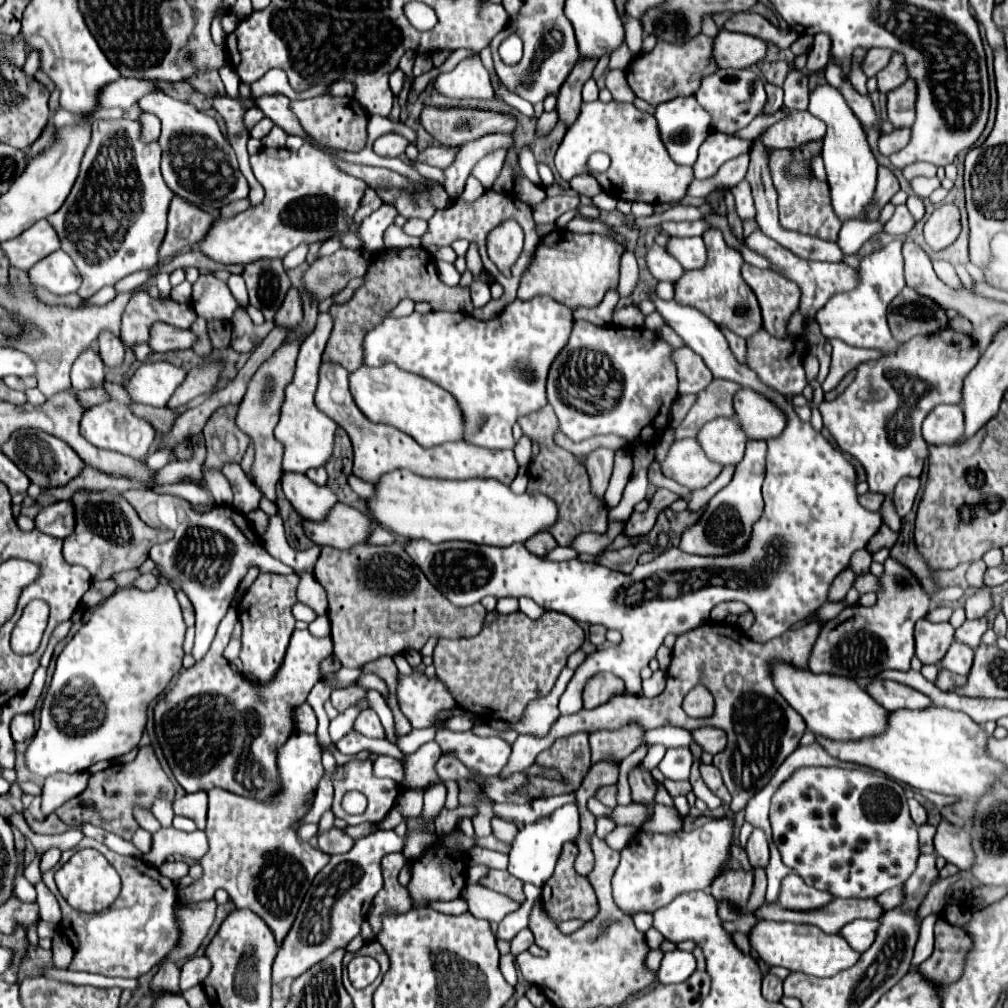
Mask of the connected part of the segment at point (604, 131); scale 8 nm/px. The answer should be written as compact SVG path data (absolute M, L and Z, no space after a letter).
M585 102L575 124L567 130L557 154L555 168L563 180L571 180L577 174L583 174L583 164L593 152L605 152L611 158L607 172L597 174L601 188L617 198L629 202L647 202L647 204L675 204L679 202L687 186L693 180L693 170L689 166L679 166L671 160L669 152L661 144L657 132L657 122L651 114L637 110L633 104L621 102Z

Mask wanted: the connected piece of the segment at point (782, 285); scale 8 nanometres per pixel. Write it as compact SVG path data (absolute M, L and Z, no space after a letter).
M743 264L743 278L759 300L763 328L773 336L785 336L787 320L799 306L797 286L783 276L765 274L765 270L757 270L751 264Z

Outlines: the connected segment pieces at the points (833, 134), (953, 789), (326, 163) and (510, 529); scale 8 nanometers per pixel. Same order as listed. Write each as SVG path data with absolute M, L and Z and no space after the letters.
M831 84L817 86L809 92L809 106L807 110L827 124L827 134L823 138L823 160L825 172L831 186L831 202L833 210L841 220L857 218L865 220L865 208L873 202L875 182L877 182L877 160L869 148L867 134L853 116L851 108L845 104L841 92L837 92Z
M929 706L925 710L901 708L897 712L889 712L889 728L881 736L847 742L815 736L815 740L833 758L879 770L885 776L905 782L917 790L931 790L957 798L963 798L963 794L975 800L981 798L1003 772L1003 764L987 756L987 734L963 712L939 706Z
M303 144L297 152L287 148L261 148L251 156L251 166L255 178L265 190L265 198L261 204L231 218L217 216L213 220L213 228L209 228L205 240L197 246L207 258L221 264L245 266L259 258L283 258L301 242L313 244L329 240L339 232L343 234L343 248L361 248L357 228L351 220L367 188L363 180L339 170L325 152L311 144Z
M395 470L375 484L375 494L365 500L375 522L405 540L425 538L433 544L445 540L467 540L489 546L511 546L527 540L527 528L549 528L557 518L557 506L551 498L535 494L513 494L509 486L497 480L439 480L423 478L409 470Z

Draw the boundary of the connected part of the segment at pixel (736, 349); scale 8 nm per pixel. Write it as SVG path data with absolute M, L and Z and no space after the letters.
M721 328L721 332L723 332L723 336L727 338L729 348L731 348L731 352L735 354L735 358L737 358L741 364L745 364L745 340L743 340L741 336L729 332L729 328Z

